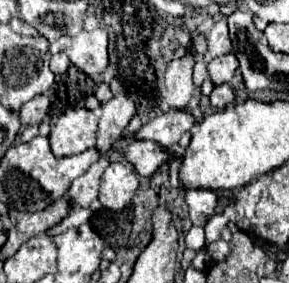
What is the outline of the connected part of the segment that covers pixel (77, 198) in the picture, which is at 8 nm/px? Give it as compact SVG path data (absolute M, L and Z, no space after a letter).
M101 158L101 160L97 160L85 174L81 174L75 182L71 182L71 188L69 188L67 196L71 198L73 204L89 208L89 204L97 198L101 174L103 174L103 170L105 170L107 166L109 166L109 160L107 160L107 158Z

